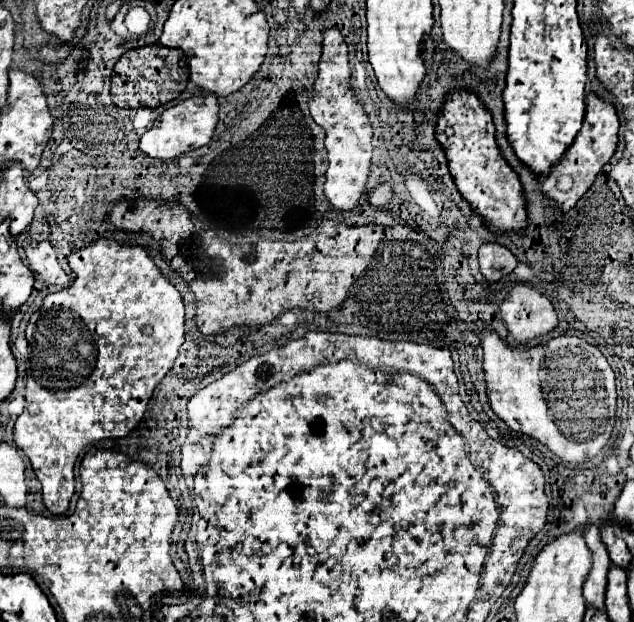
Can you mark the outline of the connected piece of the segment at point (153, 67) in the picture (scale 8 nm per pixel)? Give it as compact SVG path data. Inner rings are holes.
M148 45L140 49L126 51L114 71L112 71L112 101L124 109L138 107L160 107L174 101L188 83L188 61L184 59L184 51L168 49L162 45Z

